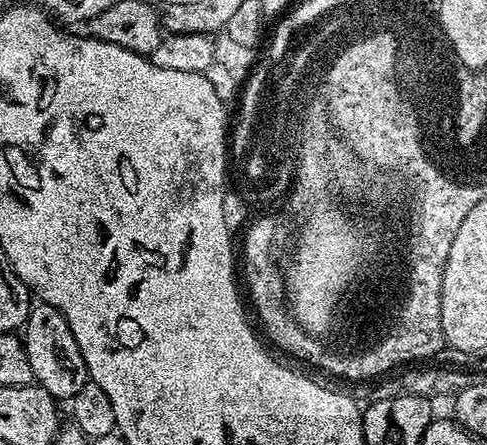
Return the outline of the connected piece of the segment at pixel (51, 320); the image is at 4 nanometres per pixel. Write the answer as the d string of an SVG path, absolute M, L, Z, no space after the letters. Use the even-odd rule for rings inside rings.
M39 301L32 306L26 324L22 328L21 338L29 353L29 365L33 365L35 383L44 387L57 401L69 401L73 393L81 389L81 385L89 382L85 357L81 357L81 349L77 349L77 341L73 341L73 329L69 329L63 314L53 305Z

